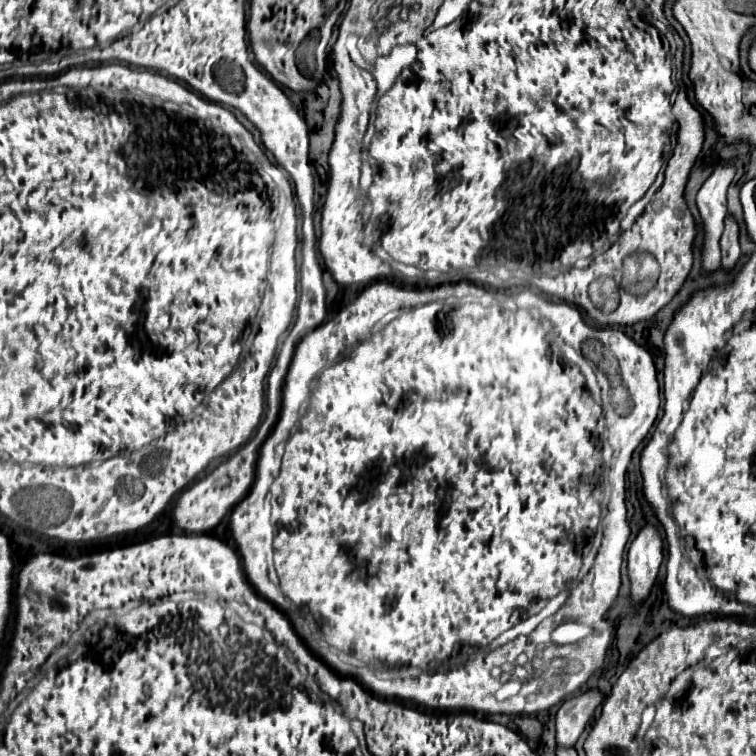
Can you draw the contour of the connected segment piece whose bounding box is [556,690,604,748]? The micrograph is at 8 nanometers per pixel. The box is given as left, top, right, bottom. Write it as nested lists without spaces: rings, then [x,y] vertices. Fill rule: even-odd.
[[[590,690],[582,696],[566,700],[556,714],[556,742],[558,748],[572,748],[580,734],[584,732],[594,708],[604,700],[598,690]]]

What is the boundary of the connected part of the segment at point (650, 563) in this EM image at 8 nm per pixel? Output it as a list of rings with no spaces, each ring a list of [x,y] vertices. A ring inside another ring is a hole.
[[[646,524],[644,528],[640,528],[628,550],[628,576],[632,582],[632,598],[636,604],[648,598],[660,564],[662,538],[652,524]]]

